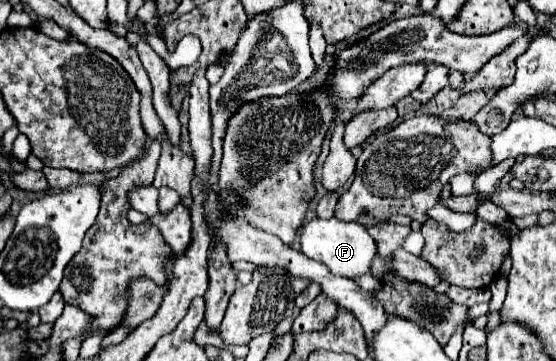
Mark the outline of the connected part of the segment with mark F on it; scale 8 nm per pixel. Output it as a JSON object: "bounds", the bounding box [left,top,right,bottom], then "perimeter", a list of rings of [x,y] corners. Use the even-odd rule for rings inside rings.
{"bounds":[301,218,377,278],"perimeter":[[[313,218],[301,226],[301,252],[307,258],[325,264],[329,272],[335,276],[357,278],[371,270],[371,262],[377,254],[377,248],[375,248],[375,240],[367,234],[365,226],[359,222],[343,222],[337,218],[329,218],[329,220]]]}

